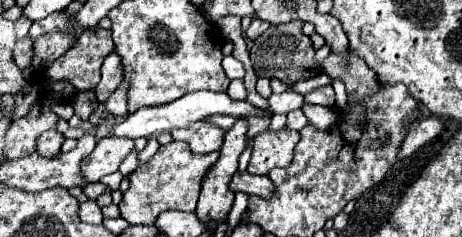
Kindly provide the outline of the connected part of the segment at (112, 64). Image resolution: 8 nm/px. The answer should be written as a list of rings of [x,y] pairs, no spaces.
[[[112,52],[104,64],[102,64],[102,80],[100,84],[94,88],[96,96],[100,102],[106,102],[106,98],[114,92],[114,88],[118,88],[122,82],[122,64],[120,64],[120,56],[116,52]]]

